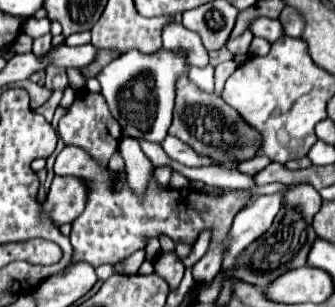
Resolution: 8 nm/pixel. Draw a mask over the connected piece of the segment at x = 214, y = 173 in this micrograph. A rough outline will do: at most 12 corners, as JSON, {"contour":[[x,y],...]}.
{"contour":[[176,162],[192,182],[206,186],[252,190],[252,176],[226,168],[186,168]]}

